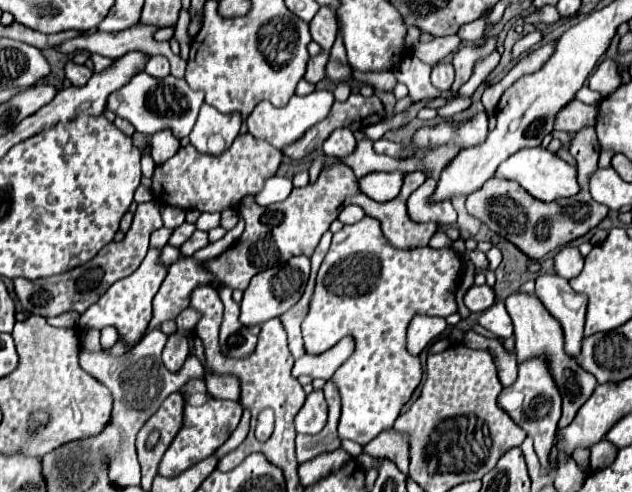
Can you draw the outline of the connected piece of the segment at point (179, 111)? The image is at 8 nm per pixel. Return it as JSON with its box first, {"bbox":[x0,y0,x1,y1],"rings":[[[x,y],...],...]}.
{"bbox":[107,72,203,140],"rings":[[[145,72],[135,74],[133,80],[129,80],[129,84],[125,84],[117,92],[113,92],[107,100],[107,108],[115,116],[129,120],[137,132],[155,134],[159,130],[169,128],[173,132],[173,136],[179,140],[189,136],[189,132],[197,120],[201,104],[203,104],[201,92],[191,90],[185,80],[179,80],[175,76],[167,76],[167,78],[157,80]]]}

